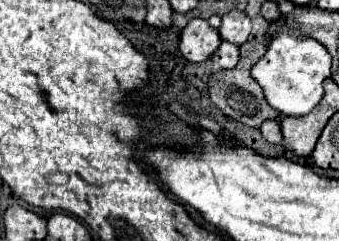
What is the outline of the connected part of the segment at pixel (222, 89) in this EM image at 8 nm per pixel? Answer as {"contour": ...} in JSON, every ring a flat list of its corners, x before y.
{"contour":[[249,40,249,42,245,42,241,46,241,58,239,58,239,64,235,68,231,68,231,70,217,70,209,78,209,96,211,96,211,102,217,108,221,108,227,116,235,118,237,122,241,122,241,124,245,124,249,128,261,128,263,122,267,122,267,120,279,120,281,118,279,112,275,112,267,104,267,100,263,96,263,90,259,88,259,84,249,74,251,66,265,54,265,50,267,48,263,44]]}

